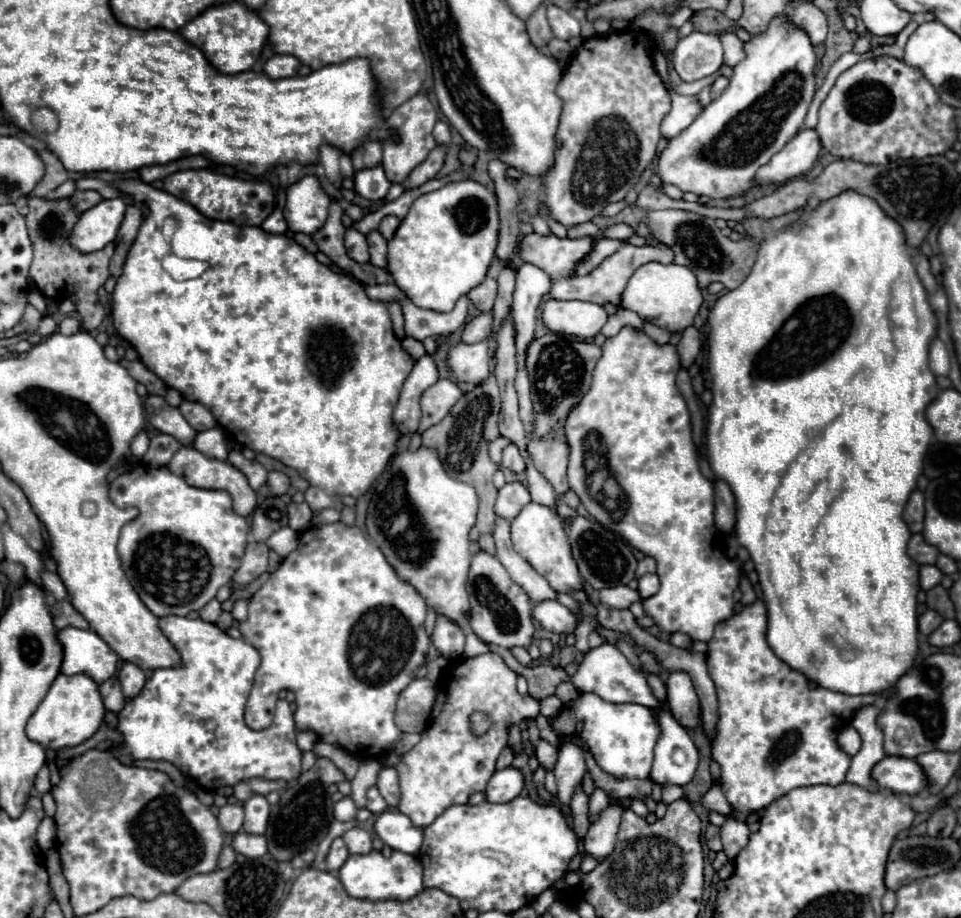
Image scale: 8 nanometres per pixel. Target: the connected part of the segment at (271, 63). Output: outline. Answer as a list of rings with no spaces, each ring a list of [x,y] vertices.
[[[274,55],[266,61],[264,73],[270,79],[284,79],[284,77],[294,77],[298,73],[300,61],[292,55]]]

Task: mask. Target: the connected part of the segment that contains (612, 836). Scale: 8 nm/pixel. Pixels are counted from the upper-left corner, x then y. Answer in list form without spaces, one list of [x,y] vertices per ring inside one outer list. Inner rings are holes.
[[[612,801],[600,815],[594,819],[588,827],[588,833],[584,837],[584,849],[590,853],[594,859],[602,861],[614,851],[616,843],[616,833],[618,825],[622,819],[622,805],[618,801]]]

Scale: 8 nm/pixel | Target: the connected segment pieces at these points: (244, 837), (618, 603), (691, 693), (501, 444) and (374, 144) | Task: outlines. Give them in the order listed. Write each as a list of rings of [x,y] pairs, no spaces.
[[[244,831],[234,835],[232,847],[236,849],[236,853],[246,855],[250,859],[258,859],[258,857],[264,857],[268,853],[264,835],[250,835],[250,833],[244,833]]]
[[[618,585],[618,587],[608,587],[600,591],[600,601],[602,605],[606,605],[608,609],[628,609],[632,603],[642,601],[638,597],[638,593],[626,585]]]
[[[676,671],[668,677],[668,709],[684,729],[694,729],[700,721],[700,703],[688,673]]]
[[[498,437],[498,439],[490,445],[490,457],[492,457],[494,463],[500,465],[500,461],[502,461],[502,451],[504,451],[504,447],[508,447],[510,443],[512,443],[512,441],[506,439],[506,437]]]
[[[366,139],[362,145],[358,145],[352,151],[352,163],[354,169],[364,169],[364,167],[374,167],[382,163],[382,143],[378,139]]]

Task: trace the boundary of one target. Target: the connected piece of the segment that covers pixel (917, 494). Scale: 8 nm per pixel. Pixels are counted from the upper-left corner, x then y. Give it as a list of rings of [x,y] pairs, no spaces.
[[[914,491],[904,511],[904,519],[912,533],[920,533],[924,527],[924,495],[922,491]]]

